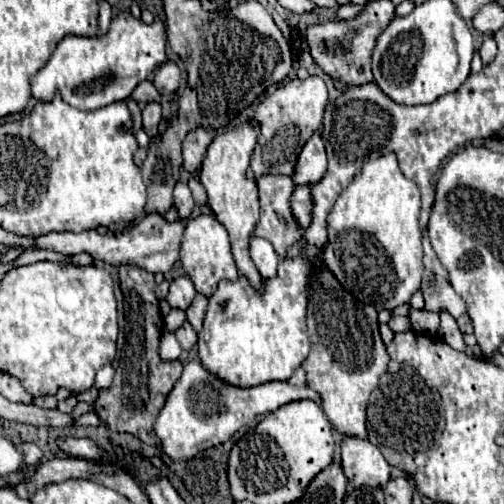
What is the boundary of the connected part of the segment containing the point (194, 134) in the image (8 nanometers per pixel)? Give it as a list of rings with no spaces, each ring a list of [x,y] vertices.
[[[197,127],[185,135],[183,141],[183,167],[187,171],[197,171],[201,167],[201,161],[205,157],[205,151],[209,143],[213,141],[213,133],[209,133],[203,127]]]

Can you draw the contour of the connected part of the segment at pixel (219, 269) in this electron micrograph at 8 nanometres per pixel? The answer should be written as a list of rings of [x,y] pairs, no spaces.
[[[199,215],[199,217],[189,219],[189,223],[185,225],[179,259],[181,259],[181,265],[185,269],[185,275],[193,281],[197,293],[201,293],[205,297],[213,295],[213,291],[217,289],[217,283],[221,279],[233,281],[239,277],[233,255],[231,255],[227,231],[213,215]]]

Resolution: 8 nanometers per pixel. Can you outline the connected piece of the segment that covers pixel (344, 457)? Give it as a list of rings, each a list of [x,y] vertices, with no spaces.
[[[345,437],[341,441],[341,465],[355,489],[361,485],[385,489],[387,481],[391,479],[391,465],[367,439]]]

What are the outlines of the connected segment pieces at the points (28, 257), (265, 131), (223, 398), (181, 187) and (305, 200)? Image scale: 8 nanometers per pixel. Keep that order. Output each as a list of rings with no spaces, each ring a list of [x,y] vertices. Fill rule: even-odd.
[[[23,251],[21,257],[9,265],[29,265],[29,263],[35,263],[35,261],[57,261],[57,263],[71,263],[69,257],[61,255],[61,253],[53,253],[53,251]]]
[[[311,75],[303,81],[293,79],[289,83],[283,83],[265,101],[261,101],[255,113],[255,119],[261,123],[261,135],[253,151],[251,175],[255,179],[259,179],[263,173],[293,175],[295,161],[305,141],[315,131],[321,129],[325,105],[327,105],[327,87],[325,87],[325,81],[317,75]]]
[[[189,361],[183,367],[183,375],[175,381],[157,421],[155,433],[163,443],[163,453],[175,461],[191,459],[197,453],[225,443],[237,429],[257,415],[267,415],[285,403],[297,399],[313,399],[321,403],[319,395],[309,387],[293,387],[285,381],[269,381],[257,387],[235,387],[209,373],[199,361]]]
[[[177,181],[175,191],[173,191],[173,197],[175,197],[175,207],[179,211],[179,217],[181,219],[189,217],[191,211],[193,211],[193,207],[195,207],[195,201],[193,201],[193,195],[191,195],[191,189],[187,187],[187,183]]]
[[[299,185],[293,191],[293,197],[289,201],[293,209],[293,217],[301,229],[307,229],[311,223],[311,209],[313,209],[313,199],[311,199],[311,187],[309,185]]]

